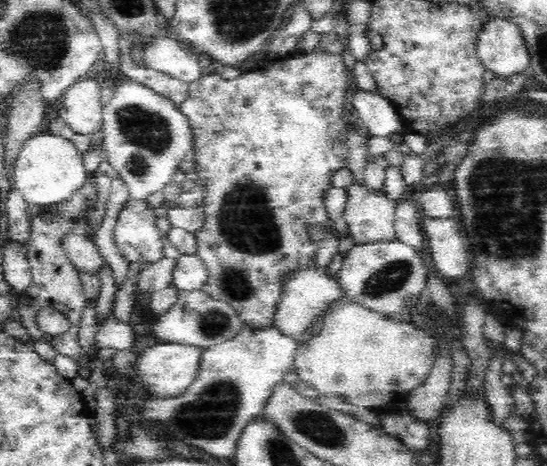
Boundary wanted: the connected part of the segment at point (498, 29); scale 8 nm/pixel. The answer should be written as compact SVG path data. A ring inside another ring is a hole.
M489 16L488 22L482 24L482 30L478 32L475 45L482 64L496 77L512 77L529 71L530 55L522 29L517 22L510 22L508 16Z

